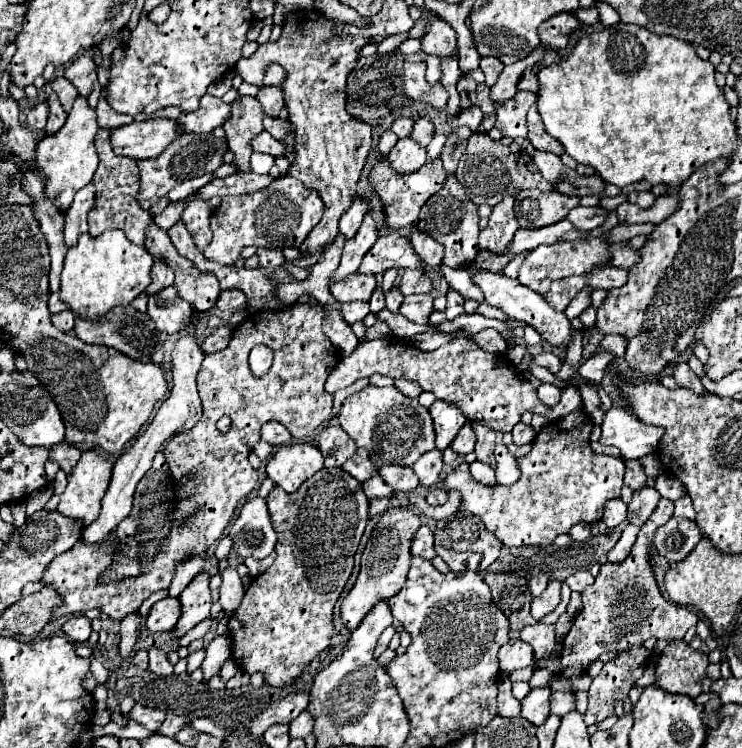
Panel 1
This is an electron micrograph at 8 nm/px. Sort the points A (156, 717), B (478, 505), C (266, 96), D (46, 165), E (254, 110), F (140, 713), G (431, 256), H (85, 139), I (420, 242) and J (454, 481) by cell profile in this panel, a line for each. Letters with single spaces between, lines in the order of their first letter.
A F
B J
C
D H
E
G I

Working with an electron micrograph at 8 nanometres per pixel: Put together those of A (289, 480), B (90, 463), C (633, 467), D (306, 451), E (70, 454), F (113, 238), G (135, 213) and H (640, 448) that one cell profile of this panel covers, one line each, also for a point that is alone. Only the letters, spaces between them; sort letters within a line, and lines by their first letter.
A D
B
C
E
F
G
H

